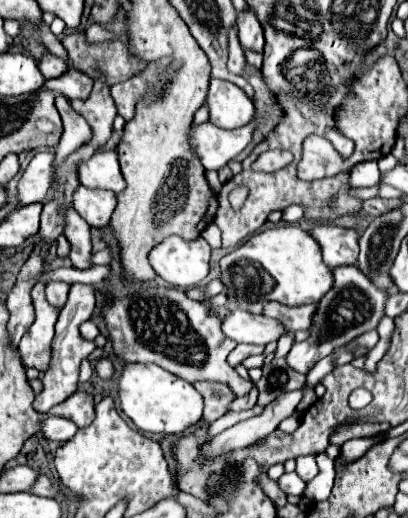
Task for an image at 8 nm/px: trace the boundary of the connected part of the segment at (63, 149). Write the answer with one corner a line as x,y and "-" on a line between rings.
56,96
56,108
62,116
62,122
64,122
64,134
62,134
62,140
60,144
54,148
56,150
56,160
54,160
54,166
60,166
60,162
72,154
74,150
78,150
84,142
88,142
92,138
92,130
88,126
88,122
78,114
74,112
74,108
70,106
68,98
66,96

